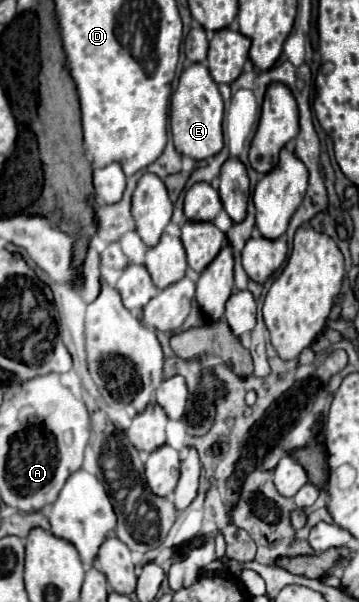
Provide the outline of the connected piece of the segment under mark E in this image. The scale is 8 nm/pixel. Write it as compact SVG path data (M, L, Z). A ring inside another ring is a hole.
M191 64L179 78L179 86L171 96L171 132L175 132L175 150L193 160L205 160L223 148L223 98L209 70L203 64Z

